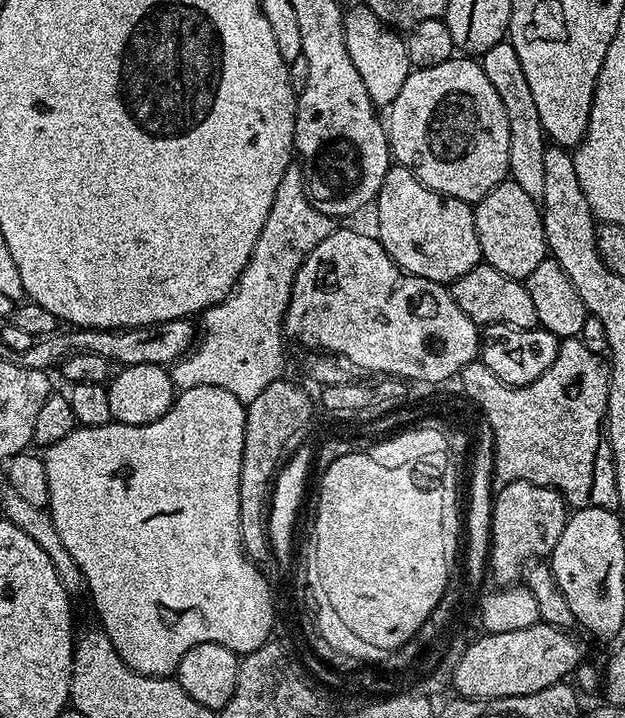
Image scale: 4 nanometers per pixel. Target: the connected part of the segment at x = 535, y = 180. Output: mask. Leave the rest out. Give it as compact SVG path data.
M501 42L490 46L479 61L486 78L490 78L490 86L498 90L498 98L502 98L502 106L506 110L506 122L510 122L510 162L508 176L515 184L522 186L530 198L542 201L545 184L545 155L548 149L542 118L538 118L538 105L534 103L534 94L530 94L530 85L526 83L526 74L522 70L522 62L518 62L518 50L514 50L511 42Z

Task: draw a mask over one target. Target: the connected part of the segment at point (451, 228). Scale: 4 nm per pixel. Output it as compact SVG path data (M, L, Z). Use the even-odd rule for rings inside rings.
M398 163L389 167L376 195L375 208L380 244L403 272L448 286L481 263L473 205L430 190L409 168Z

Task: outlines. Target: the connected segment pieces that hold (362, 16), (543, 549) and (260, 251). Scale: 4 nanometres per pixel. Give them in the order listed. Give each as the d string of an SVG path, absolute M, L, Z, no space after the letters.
M364 2L344 12L344 37L350 62L354 62L354 67L358 69L366 94L370 94L377 109L387 109L394 98L398 98L402 82L406 82L409 72L413 71L405 37L397 29L384 24L382 18L378 18L378 14L374 14L374 10L370 10Z
M509 480L503 487L492 501L490 576L497 580L497 585L512 586L521 579L529 562L551 557L570 509L553 488L521 480Z
M299 163L289 164L286 174L282 174L282 182L278 182L278 194L274 194L274 206L270 206L270 214L266 214L266 226L262 226L262 234L258 234L258 242L254 242L254 254L250 254L250 262L246 262L246 270L236 280L232 292L222 302L210 306L199 317L198 339L194 347L182 359L171 365L172 381L177 389L194 386L222 386L222 390L230 390L234 398L248 405L270 382L281 379L284 372L284 315L290 302L290 294L294 286L296 271L306 262L310 250L318 246L334 230L333 217L322 214L306 198L304 179L300 173Z

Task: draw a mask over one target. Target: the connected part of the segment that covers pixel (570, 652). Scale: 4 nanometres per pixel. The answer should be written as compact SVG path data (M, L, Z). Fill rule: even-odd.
M538 623L526 630L480 634L464 649L452 683L461 697L493 700L534 694L571 677L582 663L580 644L571 631Z

